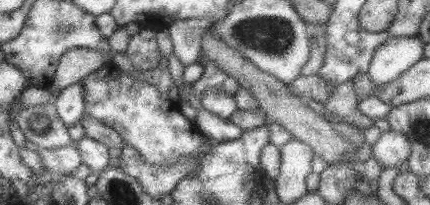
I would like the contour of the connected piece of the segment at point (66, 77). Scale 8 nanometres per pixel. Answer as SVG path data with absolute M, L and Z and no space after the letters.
M71 48L62 54L46 89L55 97L62 88L79 82L101 65L105 65L105 56L99 50Z

